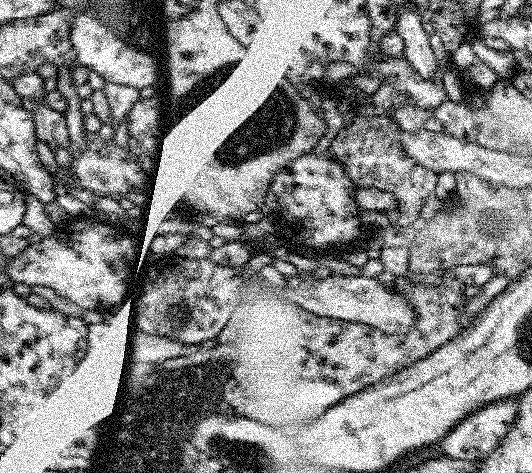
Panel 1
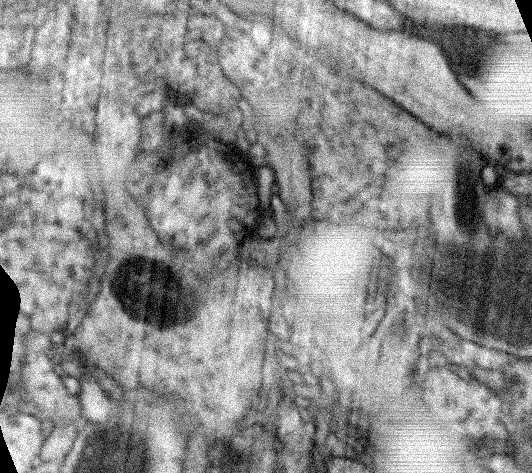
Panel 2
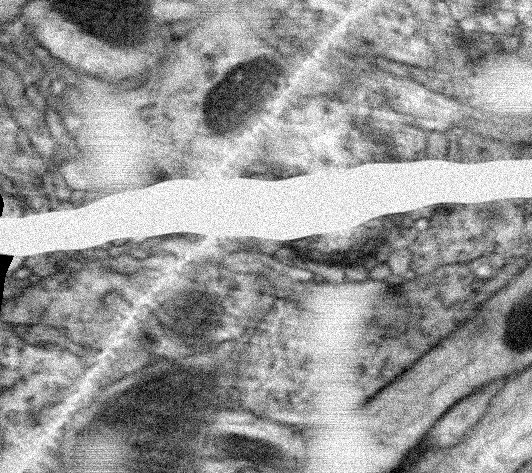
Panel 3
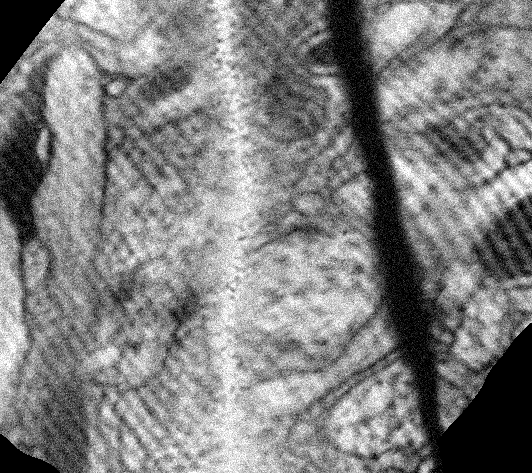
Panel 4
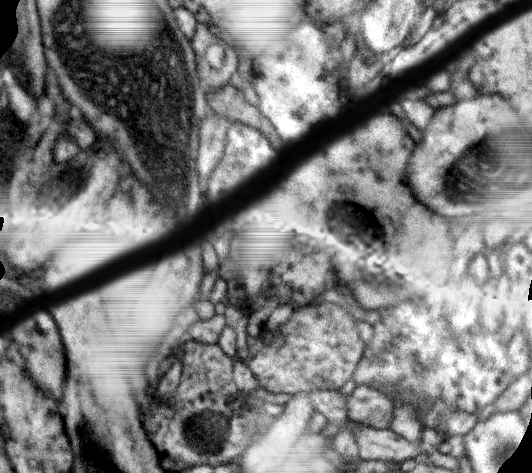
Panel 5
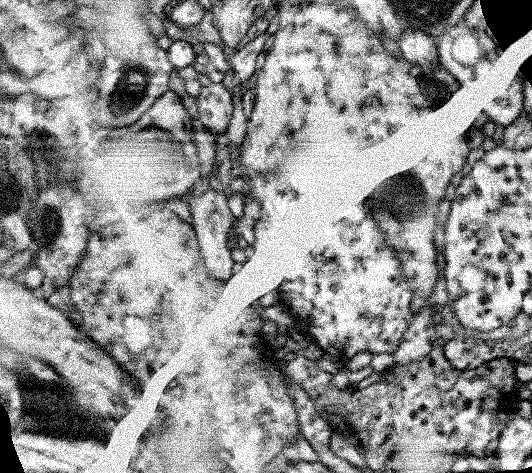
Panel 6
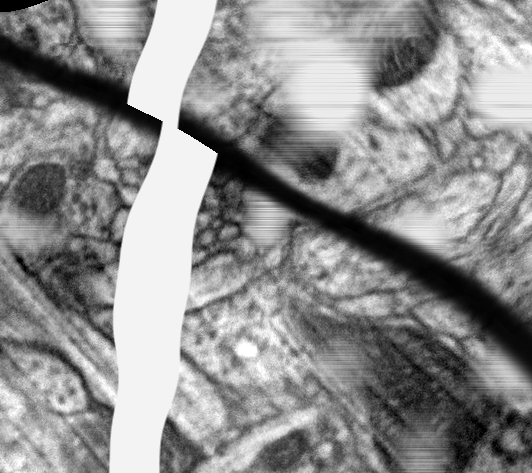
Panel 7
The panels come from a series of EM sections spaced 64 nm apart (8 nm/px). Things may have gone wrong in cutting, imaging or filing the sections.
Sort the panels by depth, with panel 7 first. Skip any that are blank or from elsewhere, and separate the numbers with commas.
7, 5, 1, 3, 2, 4, 6

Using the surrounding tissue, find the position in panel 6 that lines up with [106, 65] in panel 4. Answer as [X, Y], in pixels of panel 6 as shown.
[9, 273]

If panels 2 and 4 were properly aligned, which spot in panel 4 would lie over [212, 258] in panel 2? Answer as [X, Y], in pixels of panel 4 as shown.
[363, 250]

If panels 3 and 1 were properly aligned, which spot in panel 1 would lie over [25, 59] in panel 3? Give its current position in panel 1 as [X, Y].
[52, 64]

